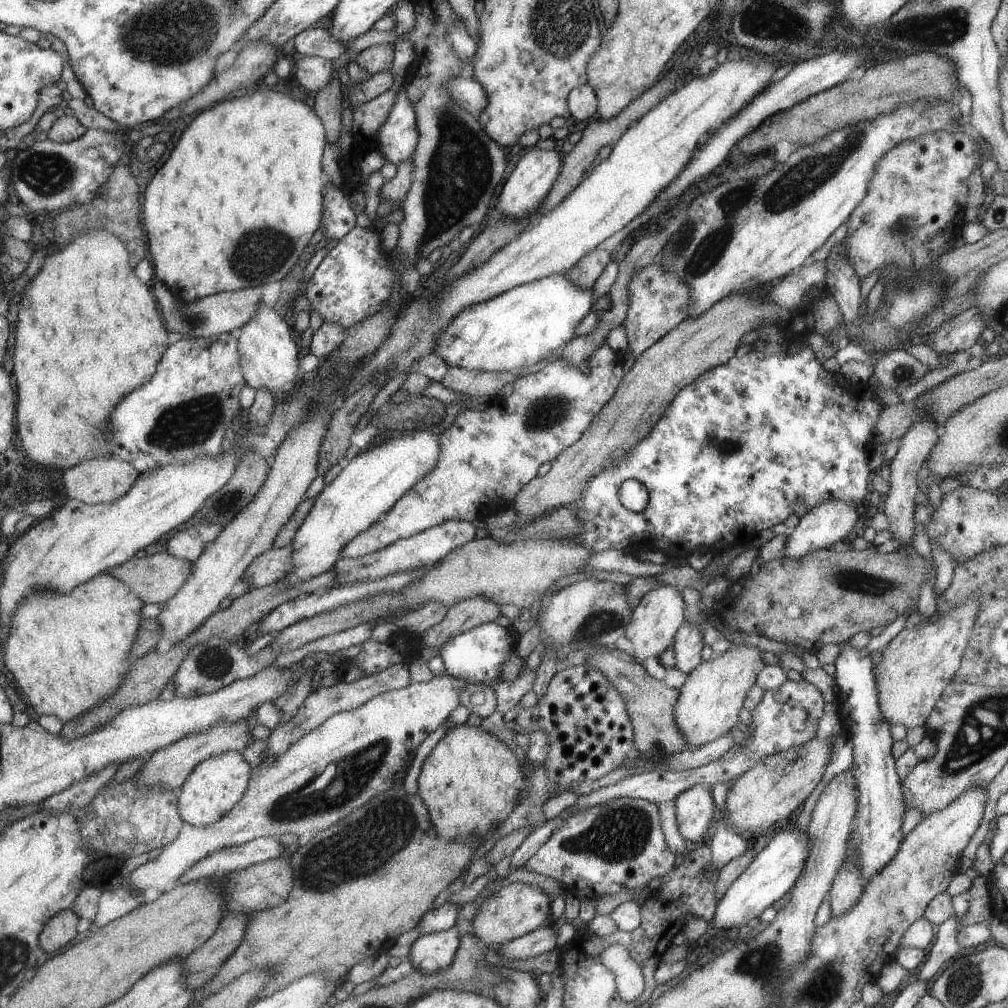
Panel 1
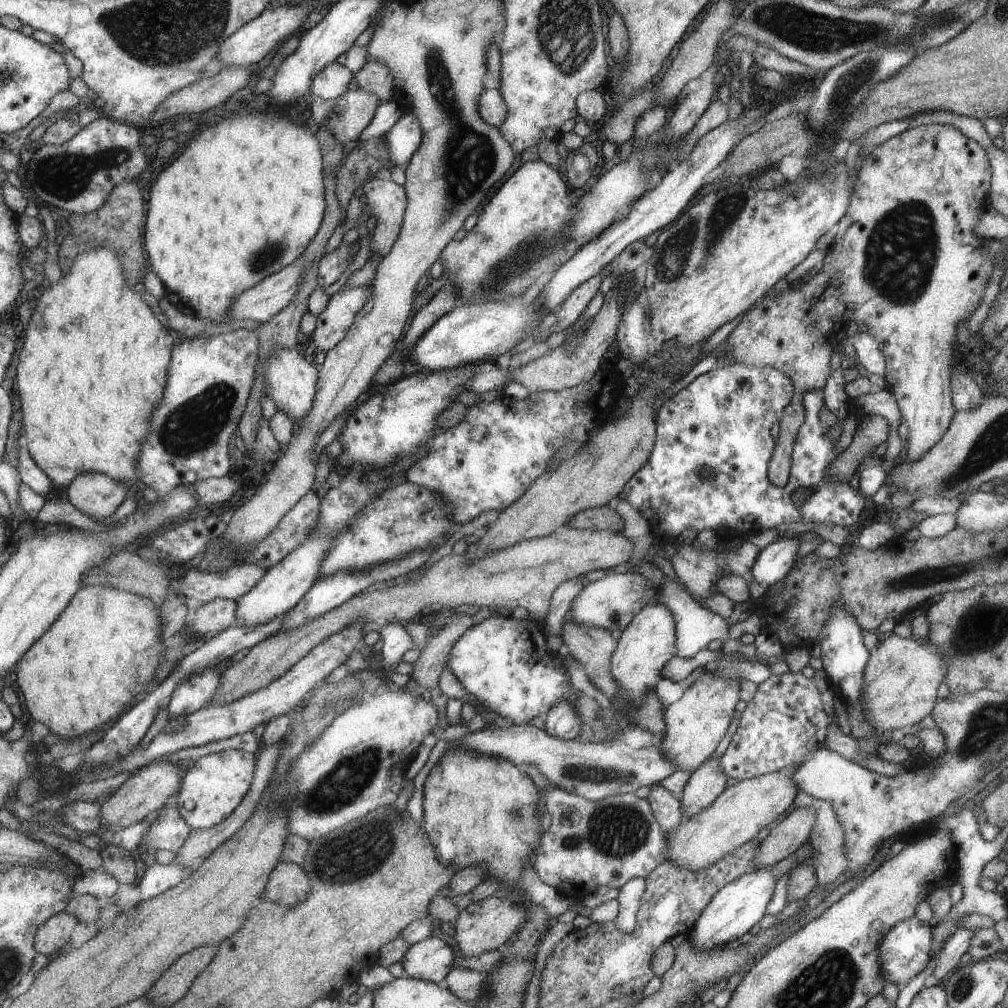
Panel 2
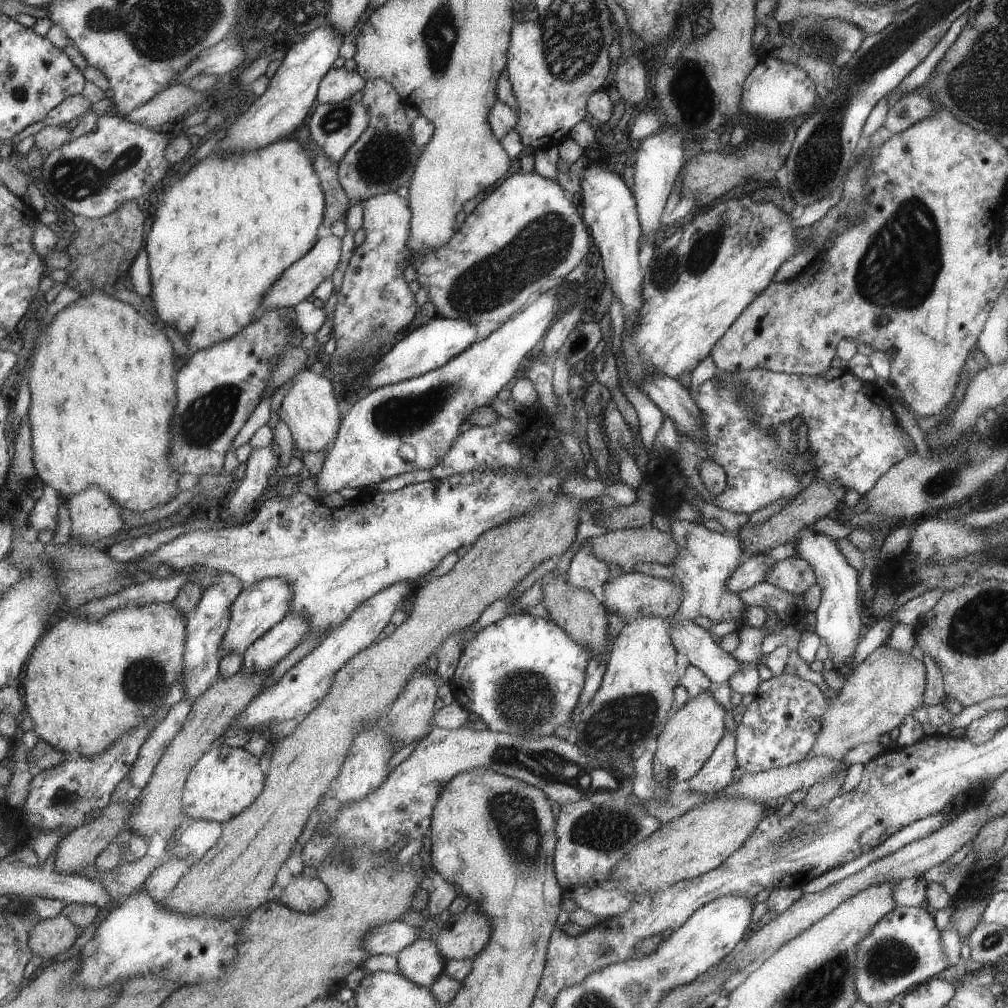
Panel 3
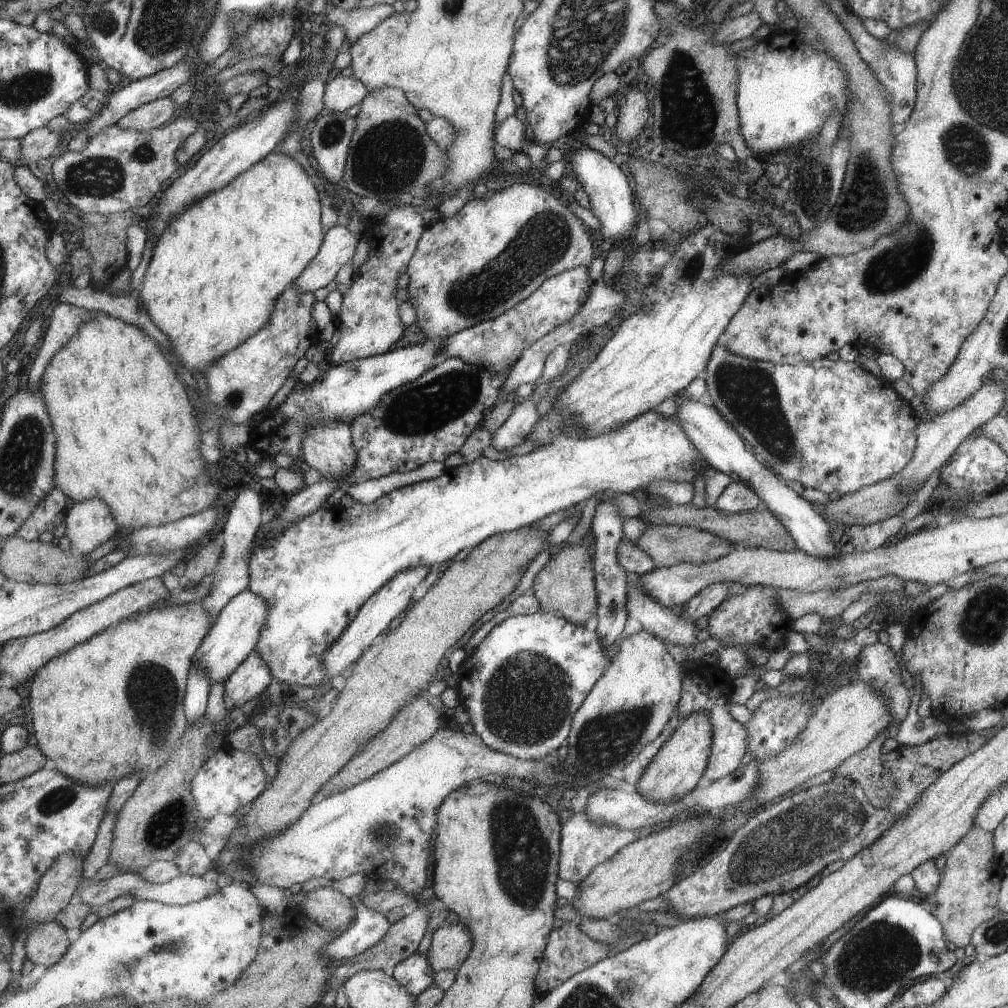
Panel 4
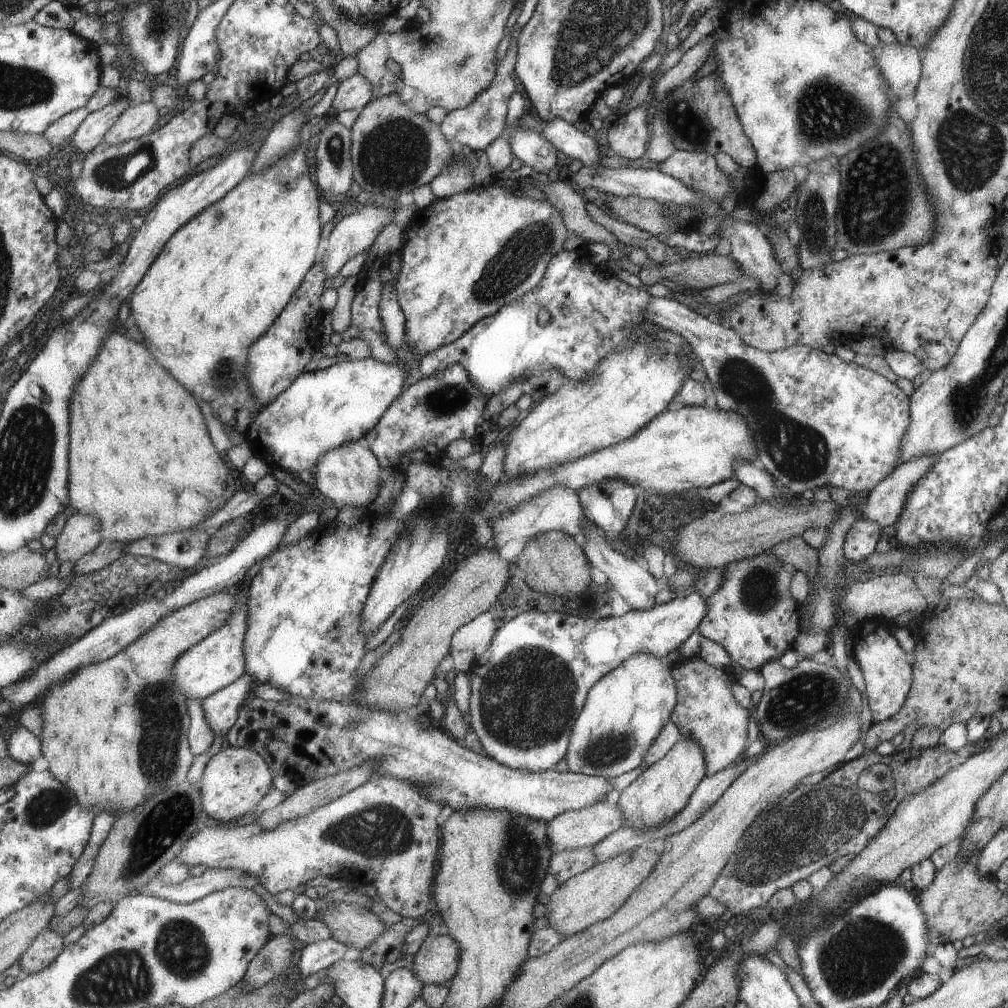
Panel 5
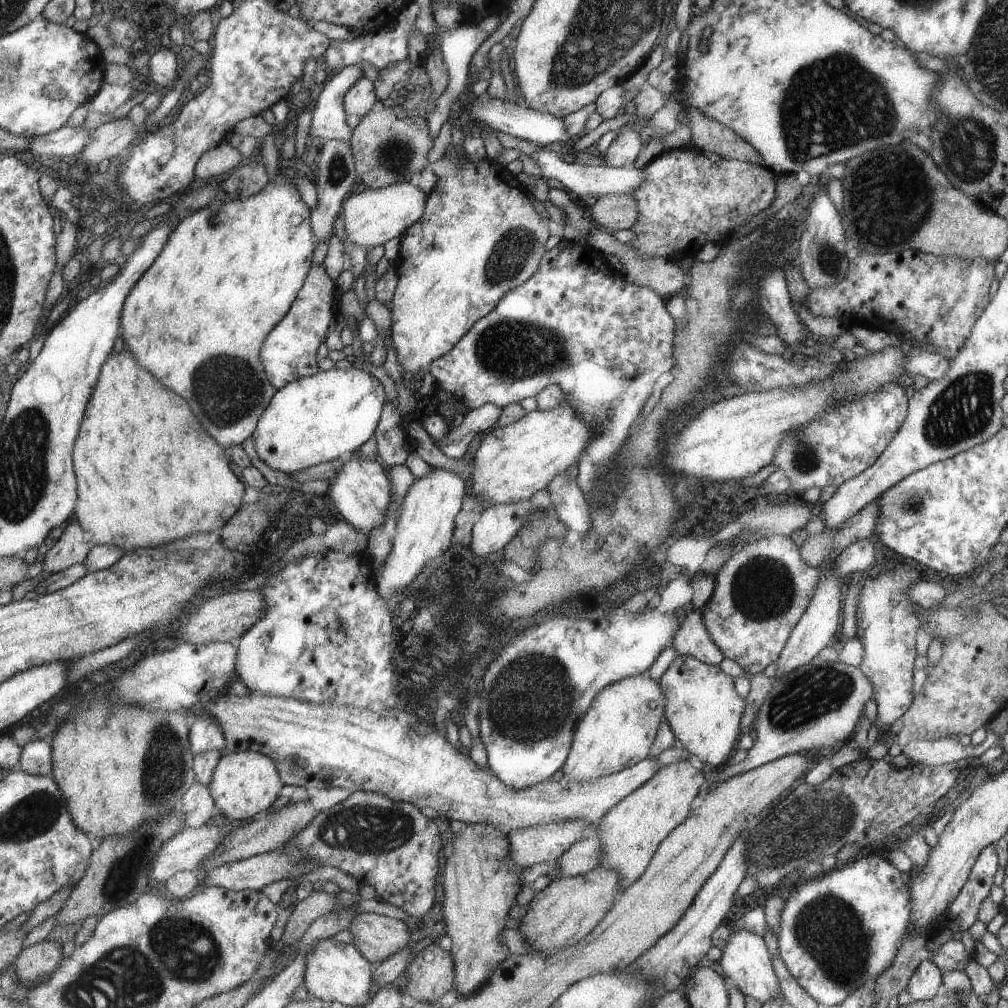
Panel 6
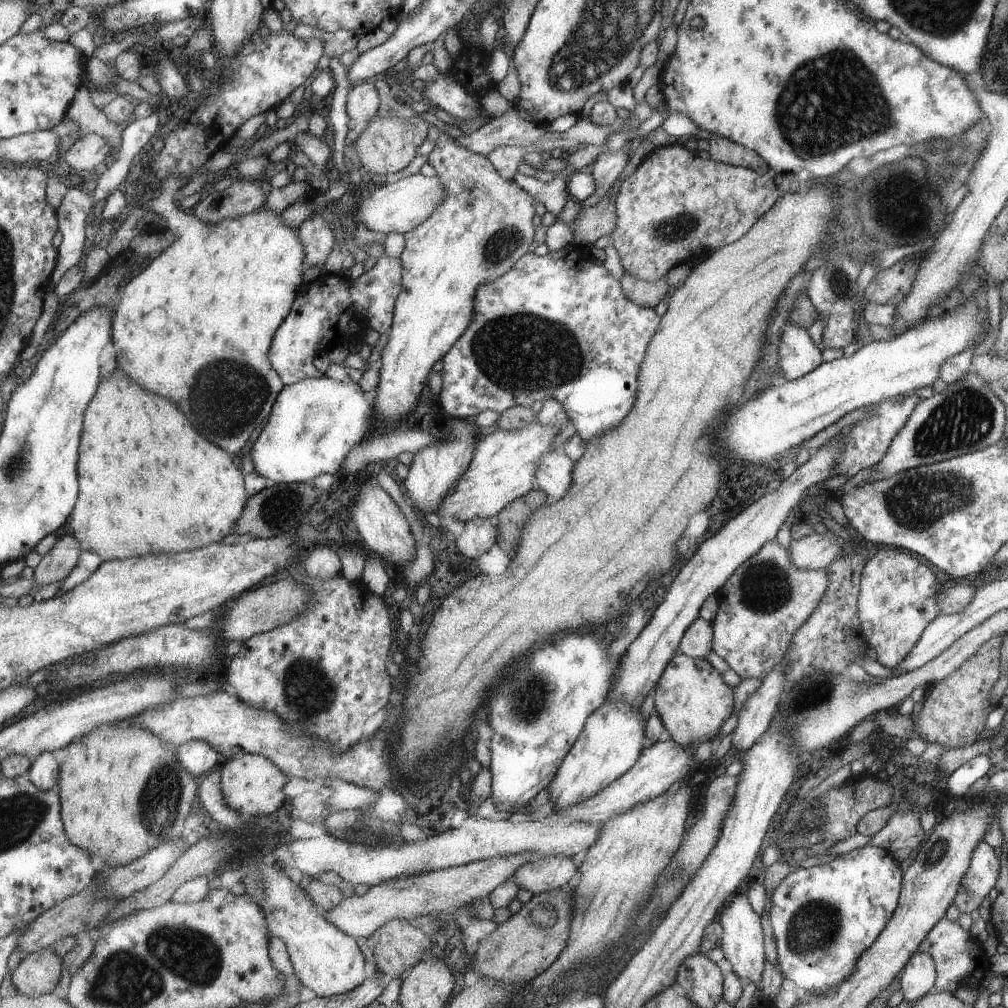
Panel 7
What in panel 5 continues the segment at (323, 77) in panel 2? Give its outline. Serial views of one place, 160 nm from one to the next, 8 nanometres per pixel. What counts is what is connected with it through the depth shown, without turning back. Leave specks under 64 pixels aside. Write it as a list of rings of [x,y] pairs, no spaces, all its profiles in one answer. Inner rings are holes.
[[[357,73],[339,82],[332,110],[338,112],[353,108],[364,109],[373,100],[374,84],[361,73]]]

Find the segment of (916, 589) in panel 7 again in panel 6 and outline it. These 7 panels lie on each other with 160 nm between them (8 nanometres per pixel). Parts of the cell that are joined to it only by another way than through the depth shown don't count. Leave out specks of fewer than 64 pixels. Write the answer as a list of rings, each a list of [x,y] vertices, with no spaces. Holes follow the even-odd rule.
[[[891,559],[891,571],[873,570],[863,582],[858,594],[856,636],[862,643],[864,654],[857,666],[871,681],[879,726],[891,724],[905,712],[911,704],[911,678],[915,658],[915,632],[923,614],[909,597],[908,589],[915,585],[919,574],[909,564],[897,564]]]

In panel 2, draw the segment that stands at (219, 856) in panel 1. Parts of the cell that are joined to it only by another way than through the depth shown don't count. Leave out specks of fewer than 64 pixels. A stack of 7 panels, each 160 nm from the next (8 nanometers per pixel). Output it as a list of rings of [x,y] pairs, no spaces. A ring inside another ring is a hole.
[[[175,862],[169,865],[157,863],[147,868],[138,884],[139,888],[141,888],[141,903],[181,884],[183,880],[189,878],[193,873],[193,868],[181,866],[181,864],[176,864]]]

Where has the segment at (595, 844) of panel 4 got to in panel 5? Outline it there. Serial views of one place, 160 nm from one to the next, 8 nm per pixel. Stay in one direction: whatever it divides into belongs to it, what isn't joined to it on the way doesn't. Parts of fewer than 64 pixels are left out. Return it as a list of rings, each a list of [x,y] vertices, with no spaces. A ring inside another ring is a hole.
[[[581,847],[552,854],[551,860],[548,862],[547,874],[560,883],[587,870],[596,862],[591,847]]]

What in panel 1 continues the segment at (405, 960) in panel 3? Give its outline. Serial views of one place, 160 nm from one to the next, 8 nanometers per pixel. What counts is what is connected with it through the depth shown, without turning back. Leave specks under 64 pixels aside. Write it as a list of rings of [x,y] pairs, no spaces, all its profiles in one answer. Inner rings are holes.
[[[456,928],[420,935],[412,944],[407,958],[415,968],[427,975],[449,969],[458,948],[458,935]]]

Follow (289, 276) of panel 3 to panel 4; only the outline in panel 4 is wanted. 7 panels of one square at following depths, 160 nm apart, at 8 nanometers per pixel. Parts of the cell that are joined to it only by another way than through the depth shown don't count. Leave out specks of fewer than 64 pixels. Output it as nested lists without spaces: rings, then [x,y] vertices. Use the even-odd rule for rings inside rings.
[[[345,225],[331,227],[325,235],[320,253],[308,264],[293,287],[302,291],[315,292],[336,280],[344,264],[347,264],[357,250],[360,238]]]

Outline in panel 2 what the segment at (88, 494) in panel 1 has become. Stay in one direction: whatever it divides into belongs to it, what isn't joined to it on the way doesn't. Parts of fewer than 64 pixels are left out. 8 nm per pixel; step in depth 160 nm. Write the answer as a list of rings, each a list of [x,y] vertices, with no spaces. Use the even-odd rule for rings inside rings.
[[[83,472],[67,488],[68,500],[89,517],[107,518],[125,502],[132,482],[117,482],[101,472]]]

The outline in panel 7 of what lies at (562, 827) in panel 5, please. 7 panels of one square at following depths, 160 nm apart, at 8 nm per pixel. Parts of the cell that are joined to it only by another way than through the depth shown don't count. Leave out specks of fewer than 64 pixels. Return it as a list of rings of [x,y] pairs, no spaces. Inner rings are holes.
[[[518,852],[514,855],[481,859],[446,869],[421,872],[403,879],[391,879],[373,885],[362,896],[354,894],[352,897],[346,898],[339,906],[325,915],[333,924],[353,938],[373,936],[378,928],[384,927],[393,919],[411,920],[419,915],[437,914],[443,910],[449,910],[451,906],[458,909],[487,897],[496,886],[510,878],[518,866],[533,858],[535,856],[532,853]]]

